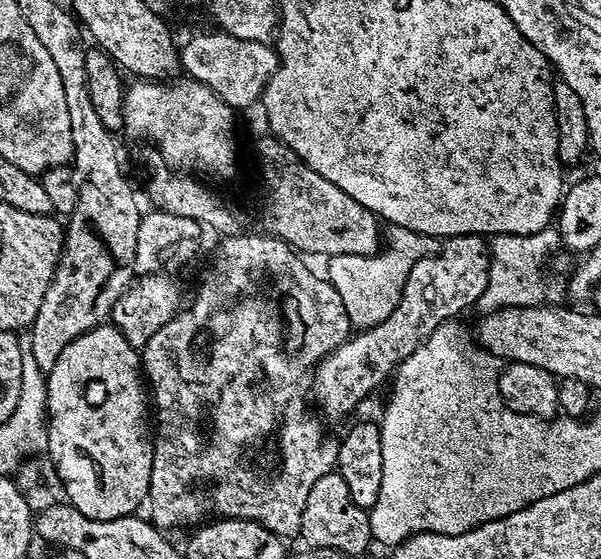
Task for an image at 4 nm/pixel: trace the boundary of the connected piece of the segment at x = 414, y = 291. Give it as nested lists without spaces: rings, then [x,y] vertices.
[[[469,233],[459,237],[447,237],[441,242],[438,249],[438,257],[419,256],[415,260],[412,271],[402,288],[400,303],[396,303],[396,311],[384,319],[384,323],[373,325],[371,329],[355,332],[349,341],[344,342],[336,351],[332,351],[318,365],[314,374],[312,386],[313,396],[318,396],[318,403],[323,411],[338,421],[346,417],[377,385],[387,384],[388,378],[397,370],[403,361],[416,351],[440,327],[440,323],[457,318],[458,313],[465,311],[469,305],[474,305],[478,300],[486,297],[486,288],[492,276],[492,249],[485,236]]]

